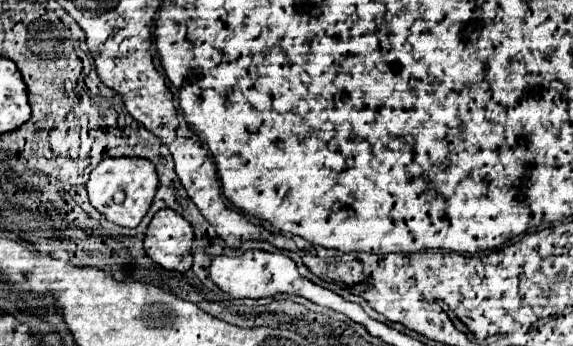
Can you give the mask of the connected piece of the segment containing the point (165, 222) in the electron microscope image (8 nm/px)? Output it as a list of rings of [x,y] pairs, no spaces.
[[[164,208],[156,212],[146,230],[144,250],[162,268],[184,274],[192,268],[192,242],[194,232],[184,216]]]

